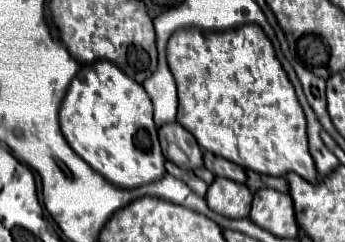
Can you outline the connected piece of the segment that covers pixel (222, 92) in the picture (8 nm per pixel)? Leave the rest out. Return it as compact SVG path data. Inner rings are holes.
M246 23L242 27L236 27L232 31L198 31L194 27L188 27L188 29L178 29L170 41L168 41L168 65L170 65L170 71L176 79L176 87L178 87L178 117L176 121L186 129L190 131L198 145L204 149L204 151L210 151L214 155L220 155L236 165L240 165L242 169L252 169L256 173L268 173L268 175L286 175L290 171L298 173L300 177L304 177L306 181L314 183L316 181L316 165L308 153L308 139L306 139L306 119L304 119L304 111L296 99L296 93L294 93L294 87L288 79L288 75L284 73L280 61L276 59L276 53L274 53L274 47L270 43L270 39L264 35L262 27L260 25L254 25L254 23Z

